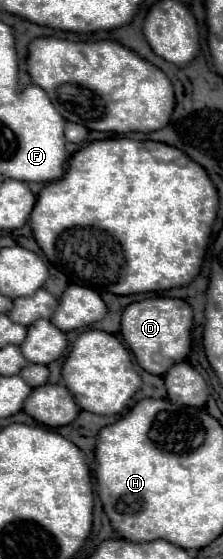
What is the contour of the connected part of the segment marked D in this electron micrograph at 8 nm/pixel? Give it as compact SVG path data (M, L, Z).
M154 296L140 302L132 302L122 312L120 333L127 346L134 352L138 364L150 372L162 376L172 364L182 362L190 350L190 326L192 308L186 300Z

